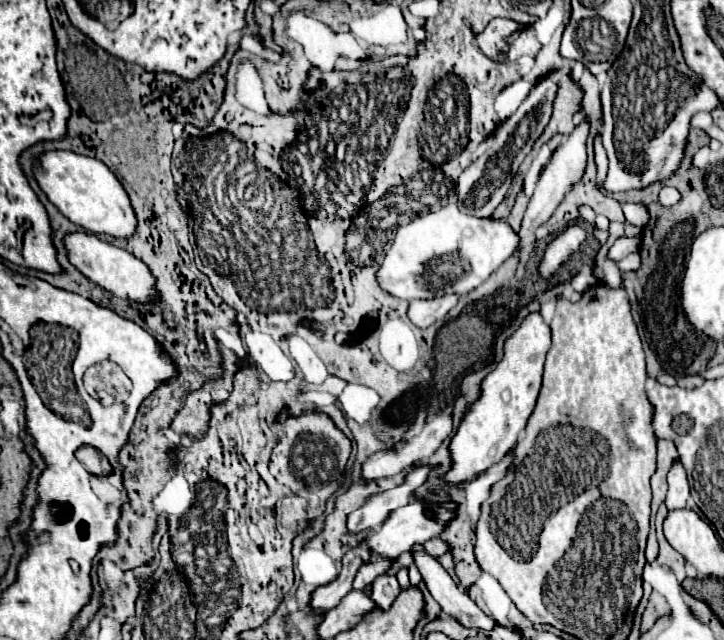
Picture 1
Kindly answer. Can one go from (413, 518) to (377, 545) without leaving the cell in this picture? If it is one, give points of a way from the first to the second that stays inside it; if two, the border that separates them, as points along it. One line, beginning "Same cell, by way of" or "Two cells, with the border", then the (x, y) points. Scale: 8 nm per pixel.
Same cell, by way of (396, 533)

